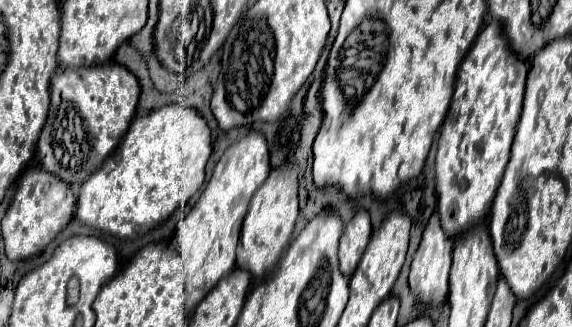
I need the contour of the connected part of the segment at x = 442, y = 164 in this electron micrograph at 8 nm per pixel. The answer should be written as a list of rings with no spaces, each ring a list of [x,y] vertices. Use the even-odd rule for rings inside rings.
[[[499,22],[485,24],[459,68],[455,94],[447,118],[441,126],[439,146],[437,146],[437,164],[435,164],[435,184],[437,184],[437,200],[439,200],[437,212],[445,234],[451,238],[479,224],[479,220],[483,220],[491,212],[495,192],[501,184],[505,166],[511,156],[515,128],[521,118],[525,78],[527,78],[527,66],[511,52]]]

